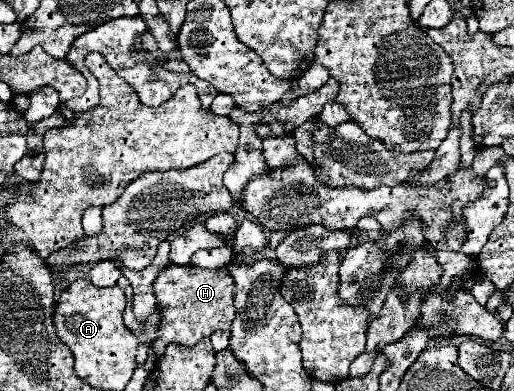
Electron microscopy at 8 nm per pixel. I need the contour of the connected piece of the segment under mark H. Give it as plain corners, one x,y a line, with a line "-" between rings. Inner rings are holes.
166,266
160,270
158,278
154,280
154,296
160,308
160,324
158,324
158,338
152,344
156,362
160,362
164,348
170,342
182,346
194,346
198,340
210,336
214,330
228,330
234,320
234,304
232,304
234,280
226,272
220,270
206,270
194,266

